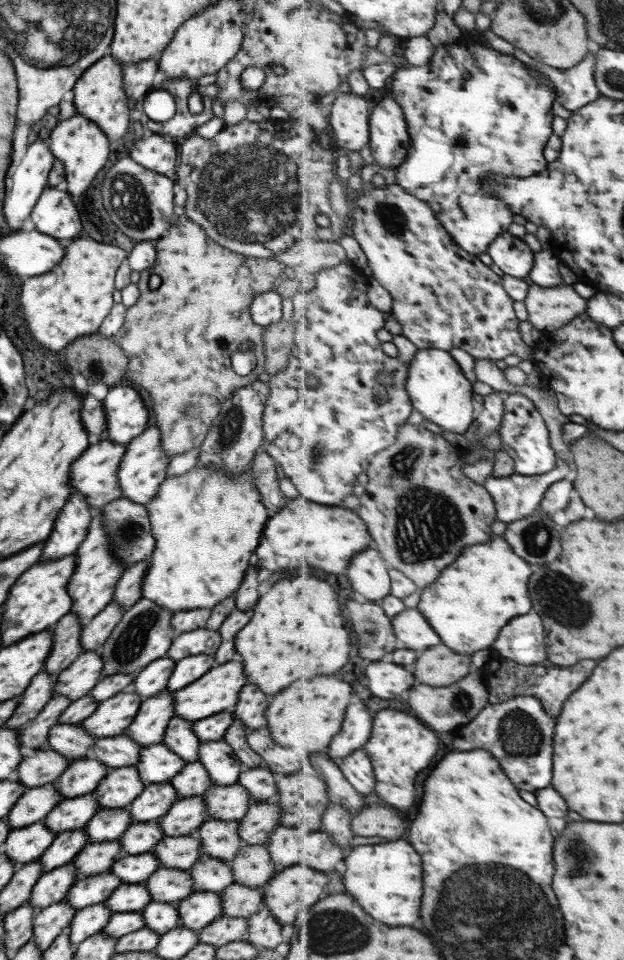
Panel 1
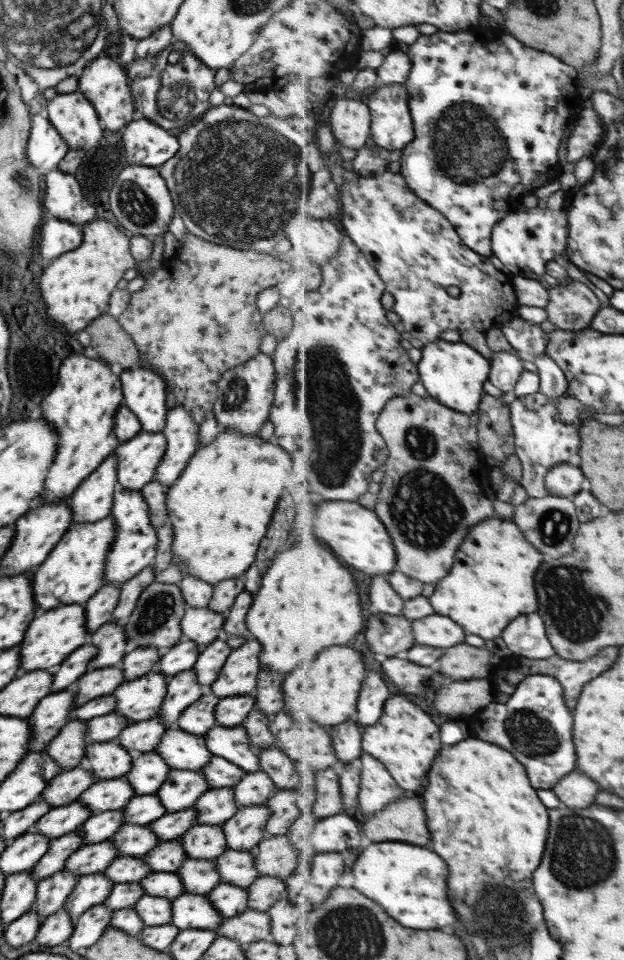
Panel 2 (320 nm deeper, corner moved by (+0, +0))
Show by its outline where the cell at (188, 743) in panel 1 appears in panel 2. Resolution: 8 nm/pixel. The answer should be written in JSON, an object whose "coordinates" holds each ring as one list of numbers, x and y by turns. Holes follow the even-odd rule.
{"coordinates":[[204,691,195,702,181,711,177,726,183,732,203,736,215,725,214,708,220,698]]}

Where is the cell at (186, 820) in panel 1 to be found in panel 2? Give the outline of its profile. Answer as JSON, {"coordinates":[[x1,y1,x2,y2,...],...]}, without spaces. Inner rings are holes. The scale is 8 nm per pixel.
{"coordinates":[[233,788,207,789,192,806,196,810,196,824,219,825,231,818,238,809,233,798]]}

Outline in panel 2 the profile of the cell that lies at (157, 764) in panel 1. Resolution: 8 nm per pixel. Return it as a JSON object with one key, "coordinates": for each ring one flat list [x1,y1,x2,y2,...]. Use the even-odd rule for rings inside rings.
{"coordinates":[[166,729,154,752,170,769,198,772,209,763,212,756,203,736,189,734,181,729]]}

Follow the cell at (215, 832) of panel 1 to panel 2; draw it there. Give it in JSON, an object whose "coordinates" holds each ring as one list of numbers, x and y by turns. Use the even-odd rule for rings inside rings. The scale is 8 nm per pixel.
{"coordinates":[[265,804,239,806,235,814,221,824,225,840,227,840,226,848,238,851,253,851,256,844,265,837,264,826,269,813,269,809]]}

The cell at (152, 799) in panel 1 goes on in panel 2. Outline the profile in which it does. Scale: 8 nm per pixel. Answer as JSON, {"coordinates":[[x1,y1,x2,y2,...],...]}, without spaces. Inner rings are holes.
{"coordinates":[[169,769,165,782,156,790,166,812,188,809,208,789,205,777,198,771]]}

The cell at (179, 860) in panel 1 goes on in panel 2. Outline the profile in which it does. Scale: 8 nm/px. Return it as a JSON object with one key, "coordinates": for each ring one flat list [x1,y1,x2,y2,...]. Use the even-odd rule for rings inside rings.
{"coordinates":[[219,825,189,827,179,838,184,850,185,858,199,859,217,858,225,852,226,842,223,840,223,831]]}

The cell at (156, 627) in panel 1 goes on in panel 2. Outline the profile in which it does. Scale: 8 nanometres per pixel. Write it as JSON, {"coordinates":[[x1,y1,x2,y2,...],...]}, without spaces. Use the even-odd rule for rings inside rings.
{"coordinates":[[153,581,141,591,135,608,123,626,125,640,133,640,139,648,157,648,161,652,171,649,175,643,183,639,179,622,185,606,187,604,181,596,180,588,174,583,163,584]]}

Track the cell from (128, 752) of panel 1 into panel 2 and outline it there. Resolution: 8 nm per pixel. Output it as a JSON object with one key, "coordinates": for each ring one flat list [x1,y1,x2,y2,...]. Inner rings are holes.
{"coordinates":[[155,715,147,720,129,722,111,741,131,754,153,752,166,729,163,719]]}

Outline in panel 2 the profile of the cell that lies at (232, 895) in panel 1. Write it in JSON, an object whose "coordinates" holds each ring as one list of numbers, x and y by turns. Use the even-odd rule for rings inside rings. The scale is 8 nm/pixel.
{"coordinates":[[259,876,247,888,245,888,245,890,248,892,246,900,248,908,263,912,268,908,271,908,273,903,277,903,279,900,284,898,284,894,286,892,286,883,283,878]]}

